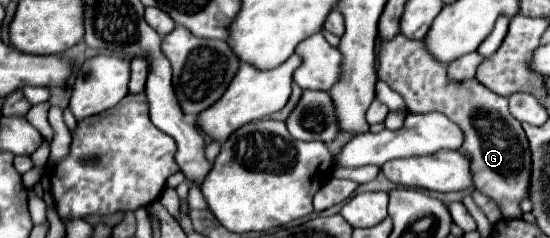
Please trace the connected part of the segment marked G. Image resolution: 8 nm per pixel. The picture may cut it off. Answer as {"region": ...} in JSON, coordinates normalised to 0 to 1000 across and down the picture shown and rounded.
{"region":[[[722,143],[718,160],[693,176],[689,202],[689,336],[704,345],[718,387],[725,387],[751,479],[776,479],[776,471],[802,471],[813,496],[820,496],[838,546],[842,546],[842,613],[838,630],[853,647],[856,664],[856,748],[860,782],[896,832],[915,899],[915,916],[947,916],[947,874],[944,849],[958,832],[962,815],[962,731],[965,731],[965,639],[958,605],[958,571],[947,538],[947,513],[936,504],[925,471],[922,412],[904,403],[878,353],[871,353],[864,328],[845,336],[845,345],[824,345],[813,319],[813,277],[802,269],[798,252],[787,252],[787,235],[776,218],[773,176],[765,168],[744,168],[733,143]]]}

